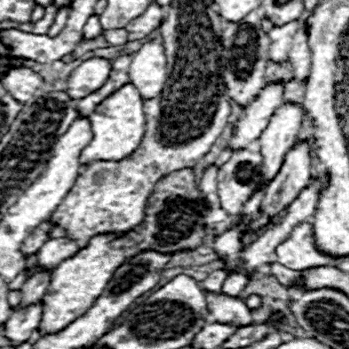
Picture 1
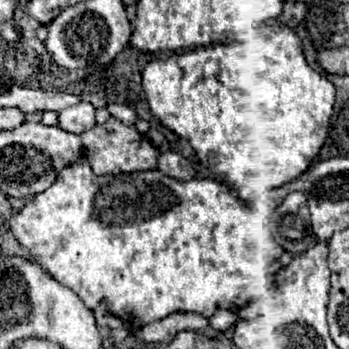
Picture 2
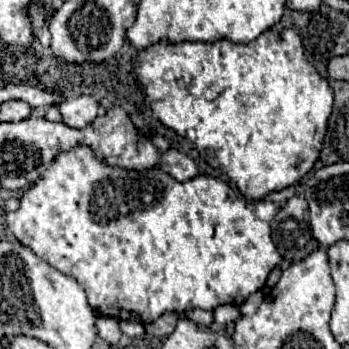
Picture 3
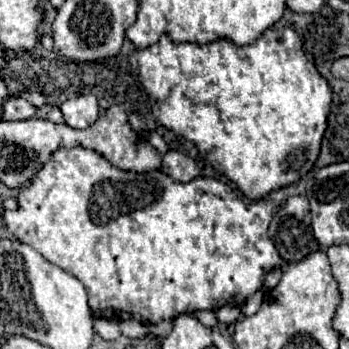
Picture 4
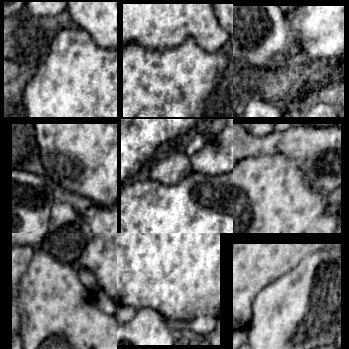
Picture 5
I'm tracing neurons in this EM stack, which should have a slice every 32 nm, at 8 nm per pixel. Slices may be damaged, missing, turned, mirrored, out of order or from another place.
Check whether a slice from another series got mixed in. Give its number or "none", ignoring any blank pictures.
1

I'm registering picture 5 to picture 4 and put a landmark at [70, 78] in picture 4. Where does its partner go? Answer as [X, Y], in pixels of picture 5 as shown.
[273, 84]

